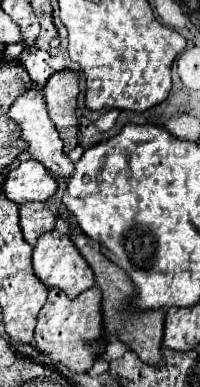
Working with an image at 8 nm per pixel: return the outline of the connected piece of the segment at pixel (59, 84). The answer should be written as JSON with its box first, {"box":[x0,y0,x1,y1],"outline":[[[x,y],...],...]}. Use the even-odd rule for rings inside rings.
{"box":[44,71,80,153],"outline":[[[58,71],[54,73],[46,87],[44,99],[48,105],[48,115],[64,141],[64,151],[70,153],[78,141],[78,117],[76,117],[76,99],[80,93],[80,79],[76,71]]]}

